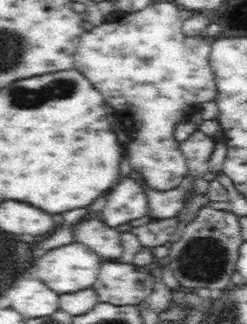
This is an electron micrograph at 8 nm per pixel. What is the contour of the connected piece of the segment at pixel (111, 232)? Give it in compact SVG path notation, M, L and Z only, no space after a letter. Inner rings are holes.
M99 219L85 220L85 222L77 224L75 240L93 250L103 260L117 261L123 254L120 232Z

